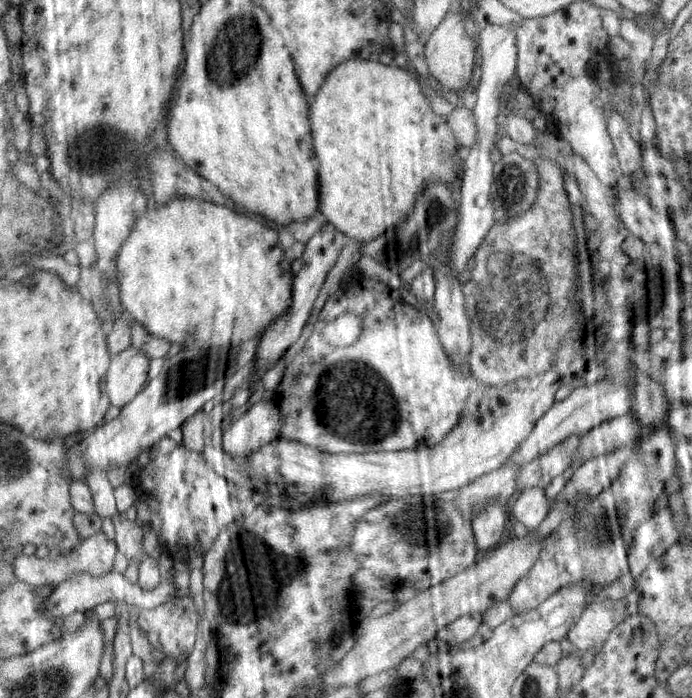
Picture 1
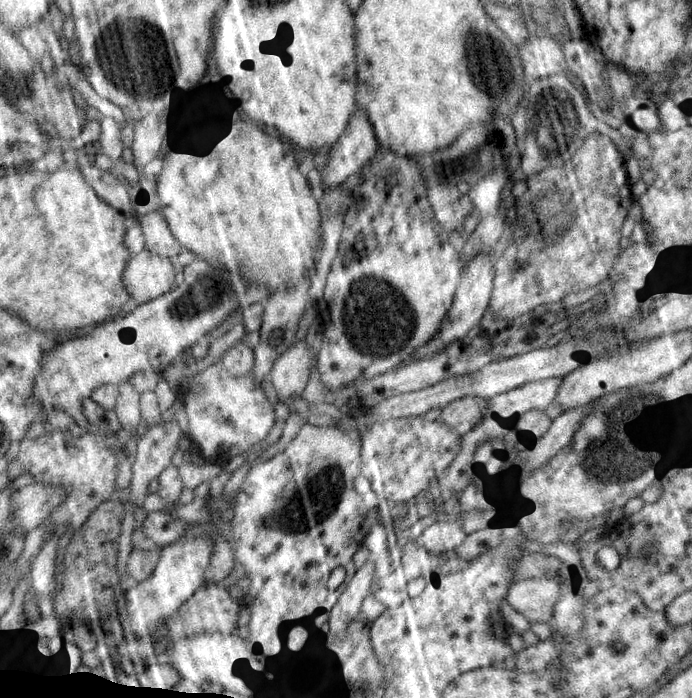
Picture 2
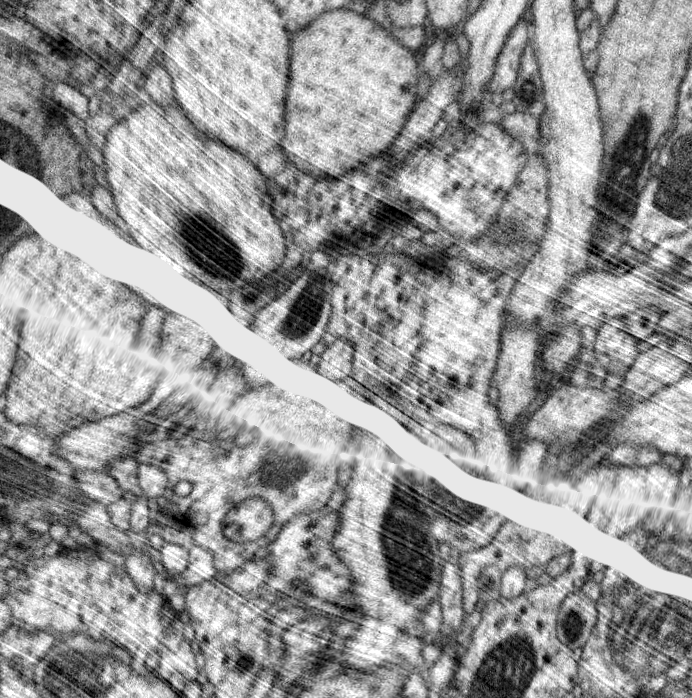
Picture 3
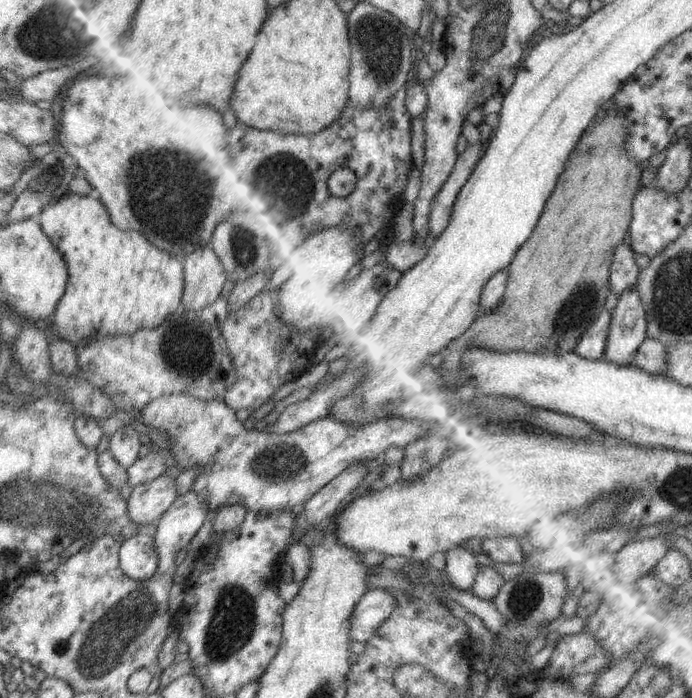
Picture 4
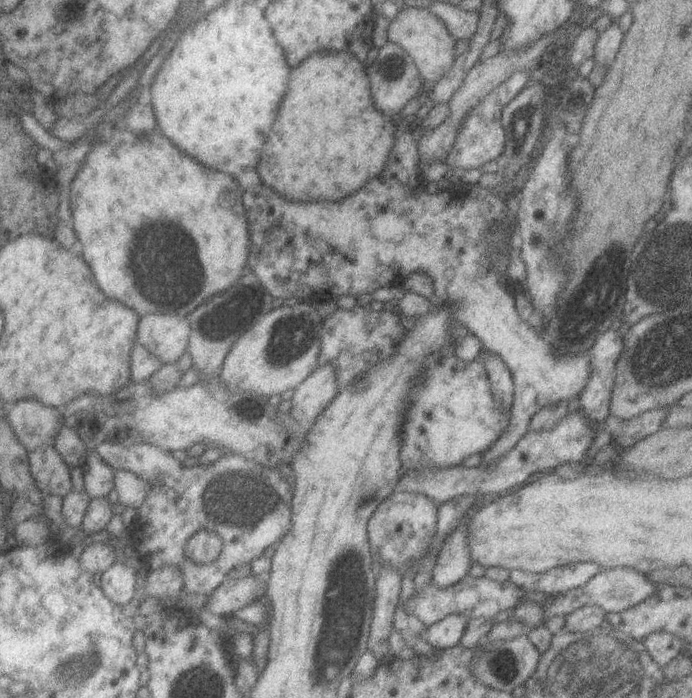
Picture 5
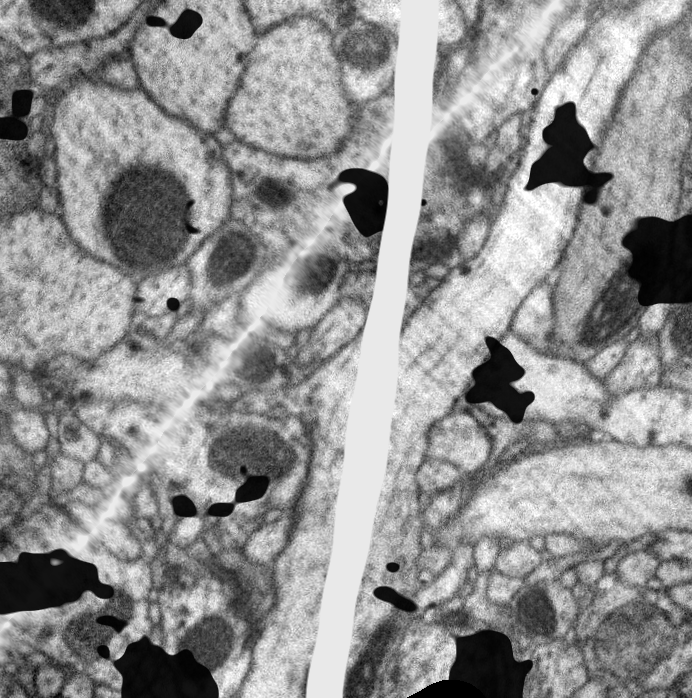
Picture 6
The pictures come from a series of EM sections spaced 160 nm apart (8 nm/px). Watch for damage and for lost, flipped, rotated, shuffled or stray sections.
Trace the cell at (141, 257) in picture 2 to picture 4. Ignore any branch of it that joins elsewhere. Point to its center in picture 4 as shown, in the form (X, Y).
(204, 275)

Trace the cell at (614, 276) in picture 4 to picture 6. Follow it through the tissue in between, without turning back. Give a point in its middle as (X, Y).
(652, 320)

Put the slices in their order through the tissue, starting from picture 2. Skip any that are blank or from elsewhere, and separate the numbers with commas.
2, 1, 3, 5, 6, 4

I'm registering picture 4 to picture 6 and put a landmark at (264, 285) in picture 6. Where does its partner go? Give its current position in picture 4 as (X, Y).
(274, 294)

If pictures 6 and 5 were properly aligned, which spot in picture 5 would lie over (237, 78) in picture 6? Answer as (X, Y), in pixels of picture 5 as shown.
(256, 102)

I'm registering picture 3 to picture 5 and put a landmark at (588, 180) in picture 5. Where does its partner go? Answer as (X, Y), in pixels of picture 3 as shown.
(598, 103)

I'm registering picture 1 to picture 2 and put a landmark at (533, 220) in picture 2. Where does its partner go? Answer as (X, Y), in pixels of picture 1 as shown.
(501, 303)

